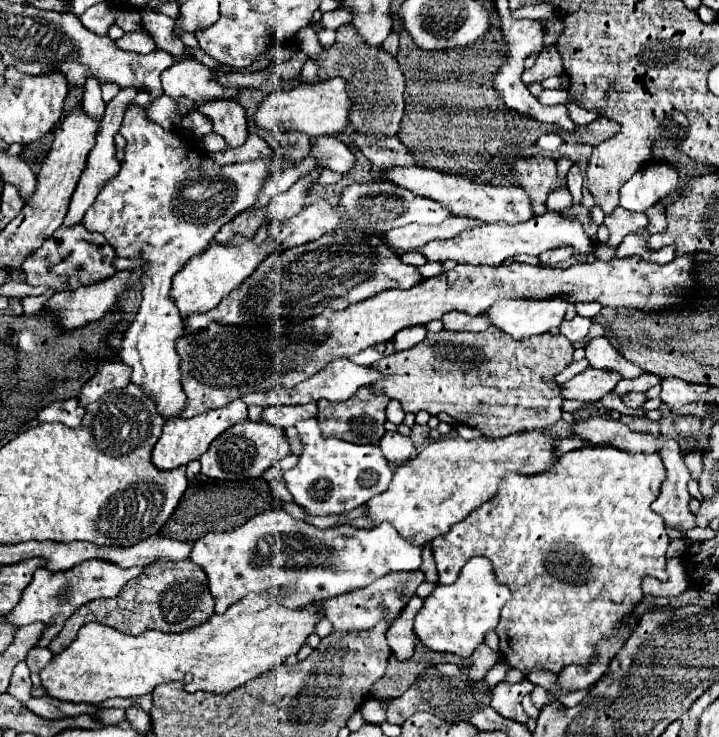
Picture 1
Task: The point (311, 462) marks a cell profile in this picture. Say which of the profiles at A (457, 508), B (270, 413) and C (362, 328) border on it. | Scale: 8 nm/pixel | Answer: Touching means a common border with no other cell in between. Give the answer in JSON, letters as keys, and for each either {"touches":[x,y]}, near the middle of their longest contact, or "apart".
{"A":{"touches":[384,490]},"B":{"touches":[305,418]},"C":"apart"}

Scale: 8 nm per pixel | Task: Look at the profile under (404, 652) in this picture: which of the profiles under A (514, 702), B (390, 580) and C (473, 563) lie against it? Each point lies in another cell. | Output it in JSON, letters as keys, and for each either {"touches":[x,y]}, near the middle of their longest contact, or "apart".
{"A":"apart","B":{"touches":[402,608]},"C":{"touches":[413,623]}}

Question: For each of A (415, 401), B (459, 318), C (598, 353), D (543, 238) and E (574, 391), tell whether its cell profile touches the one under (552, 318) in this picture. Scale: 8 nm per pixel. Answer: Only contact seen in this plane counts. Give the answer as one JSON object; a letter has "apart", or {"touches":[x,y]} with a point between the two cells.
{"A":{"touches":[516,338]},"B":{"touches":[489,319]},"C":"apart","D":"apart","E":"apart"}

